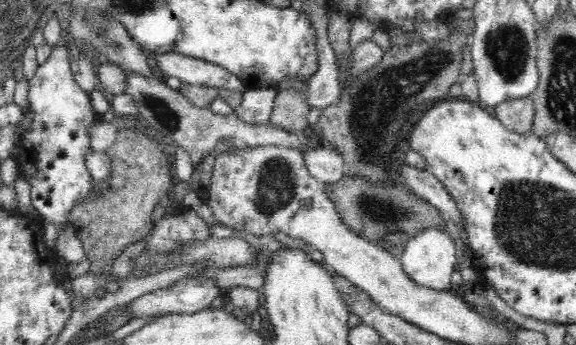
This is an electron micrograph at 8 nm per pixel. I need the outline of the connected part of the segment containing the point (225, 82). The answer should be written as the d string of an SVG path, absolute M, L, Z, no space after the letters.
M173 52L150 54L152 63L165 77L175 76L182 83L207 85L208 87L243 91L247 88L227 69L199 57Z

